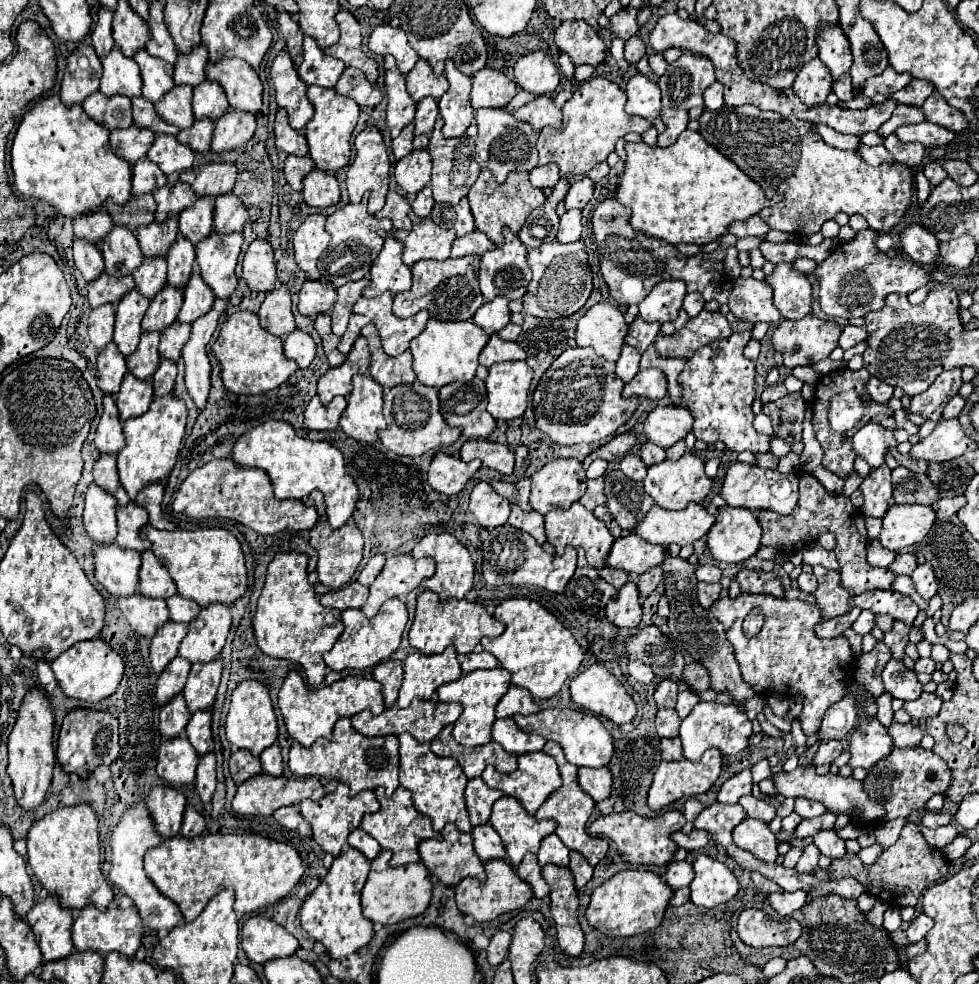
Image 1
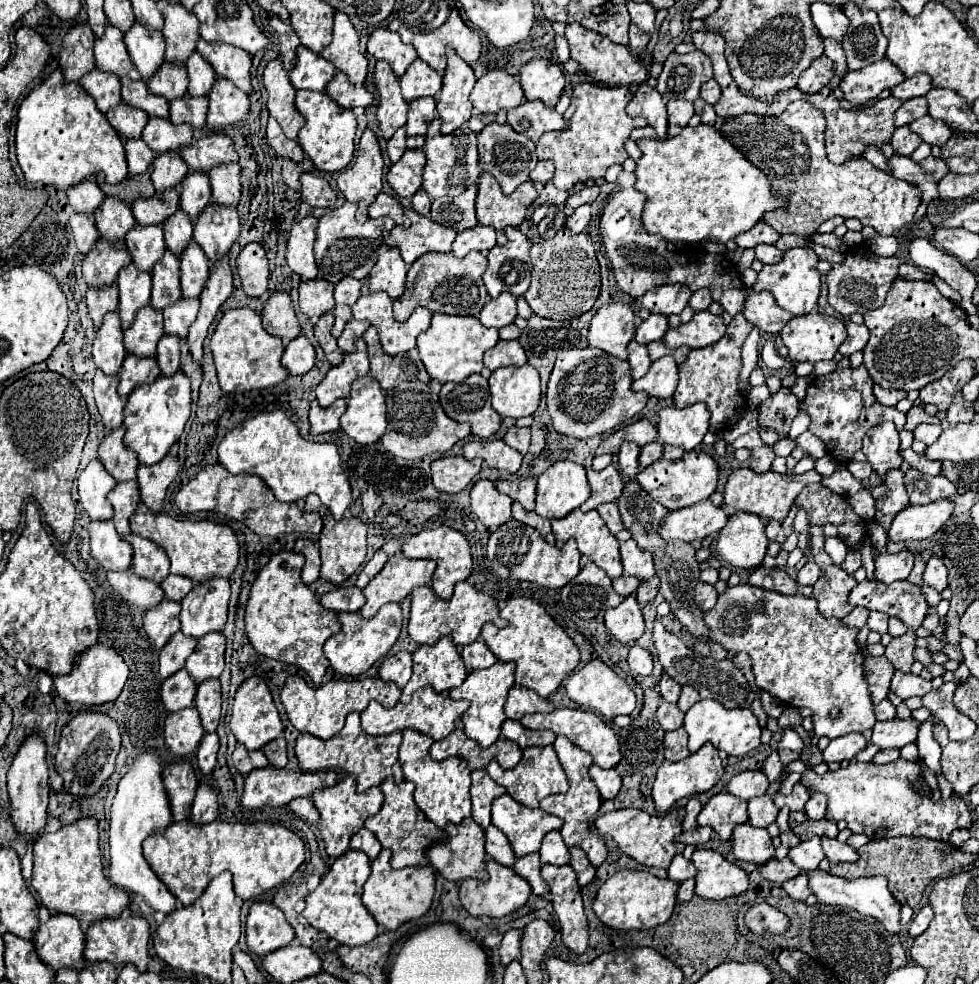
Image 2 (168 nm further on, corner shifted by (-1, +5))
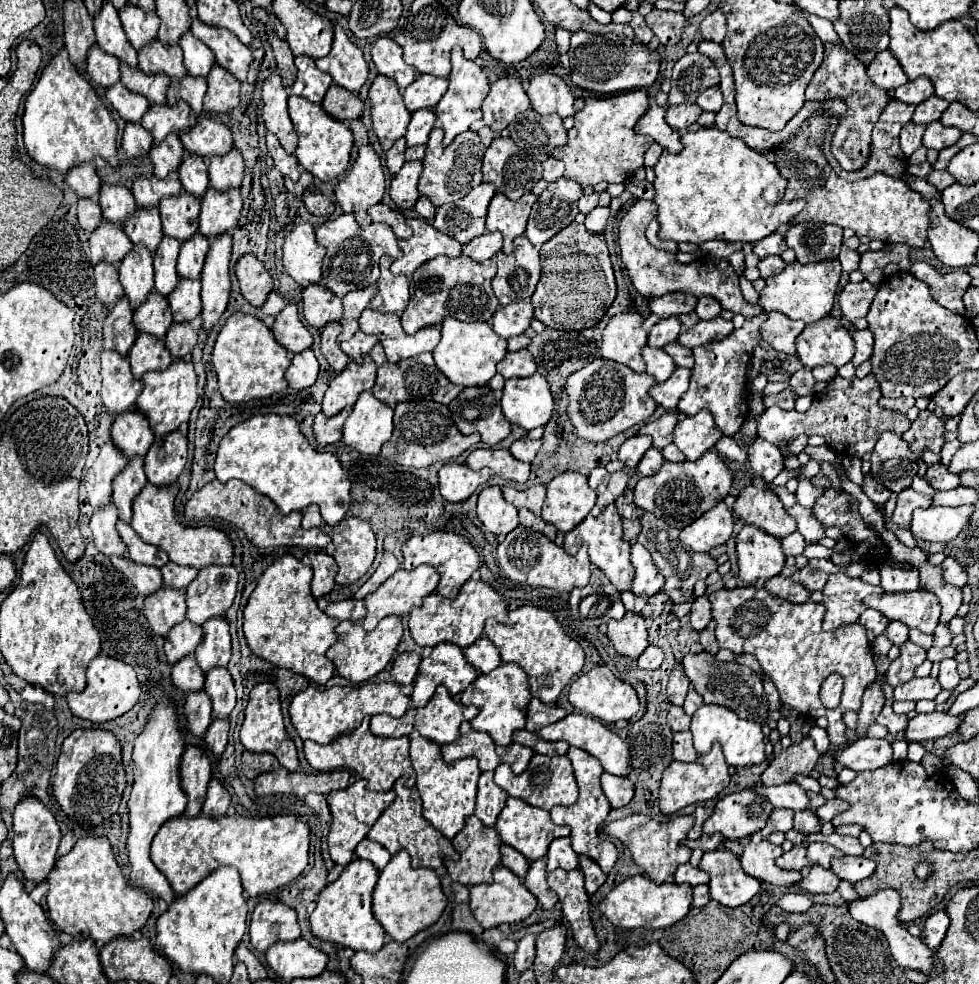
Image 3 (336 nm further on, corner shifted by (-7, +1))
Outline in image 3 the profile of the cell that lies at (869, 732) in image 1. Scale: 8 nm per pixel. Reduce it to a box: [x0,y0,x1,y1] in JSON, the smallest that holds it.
[903,711,963,743]

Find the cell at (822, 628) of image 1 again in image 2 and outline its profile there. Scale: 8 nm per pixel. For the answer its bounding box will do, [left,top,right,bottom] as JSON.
[843,607,869,629]

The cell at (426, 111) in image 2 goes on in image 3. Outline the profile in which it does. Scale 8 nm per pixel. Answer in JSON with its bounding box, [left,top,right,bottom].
[405,109,435,147]

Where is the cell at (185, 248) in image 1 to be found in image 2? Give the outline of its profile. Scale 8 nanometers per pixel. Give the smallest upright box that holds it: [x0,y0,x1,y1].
[163,211,193,255]

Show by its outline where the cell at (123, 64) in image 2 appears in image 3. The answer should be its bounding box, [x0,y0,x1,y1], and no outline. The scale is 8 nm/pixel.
[93,3,138,68]

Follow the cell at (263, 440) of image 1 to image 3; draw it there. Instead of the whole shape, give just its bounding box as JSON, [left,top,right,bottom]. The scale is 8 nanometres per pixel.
[215,415,351,525]

